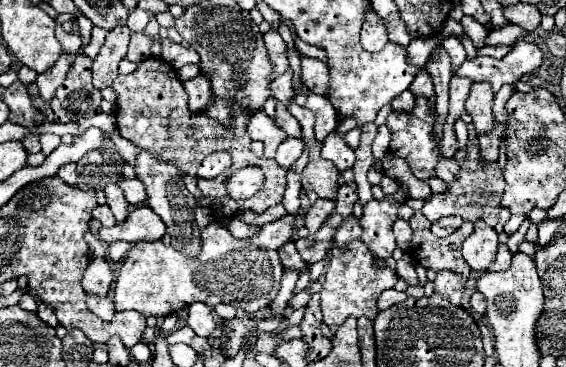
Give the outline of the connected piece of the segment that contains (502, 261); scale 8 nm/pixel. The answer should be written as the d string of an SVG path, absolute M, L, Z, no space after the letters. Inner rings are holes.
M498 245L498 253L496 253L496 259L494 263L488 267L490 271L506 271L510 267L510 261L512 261L512 253L508 249L508 245Z

